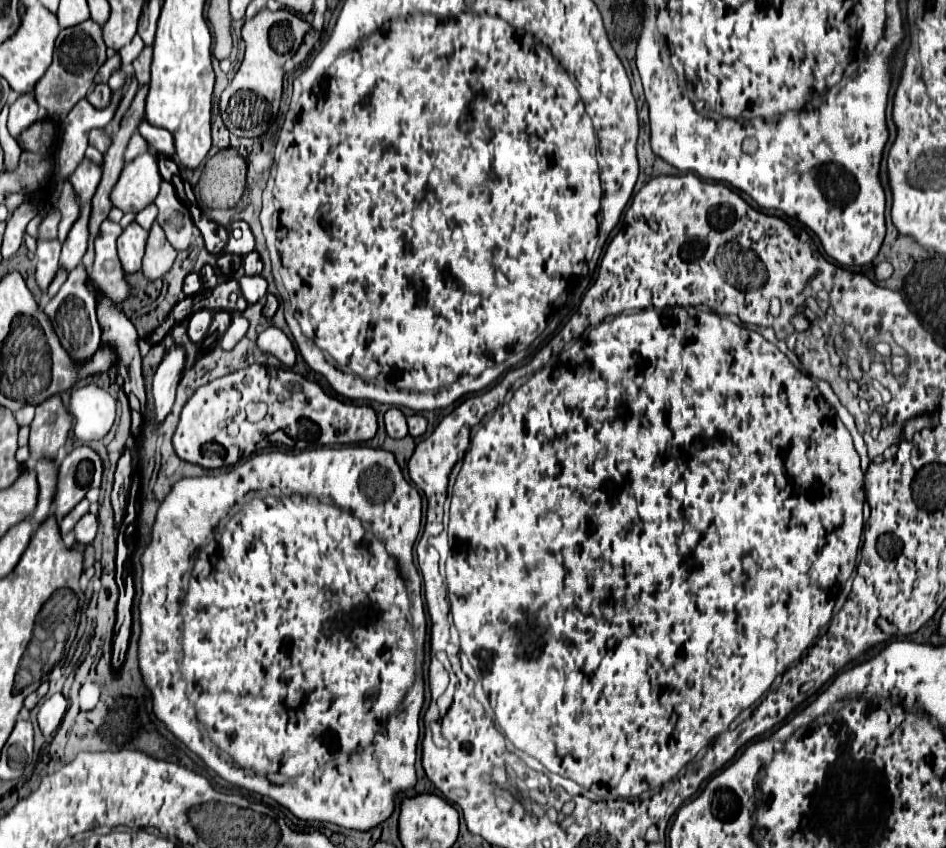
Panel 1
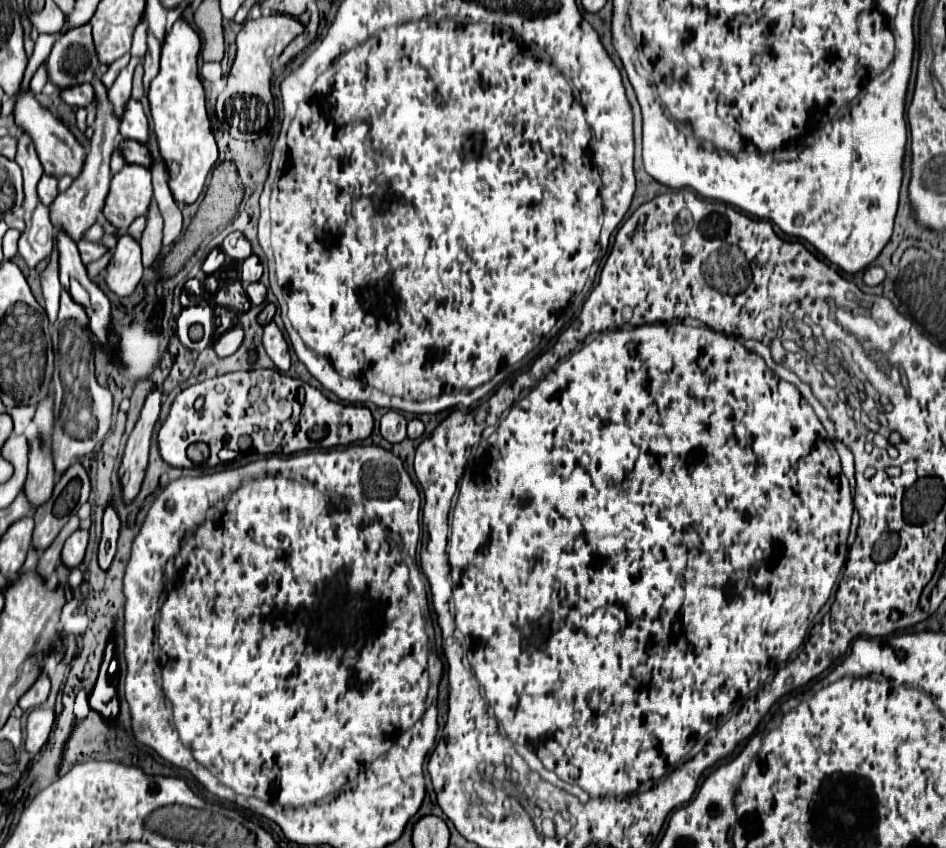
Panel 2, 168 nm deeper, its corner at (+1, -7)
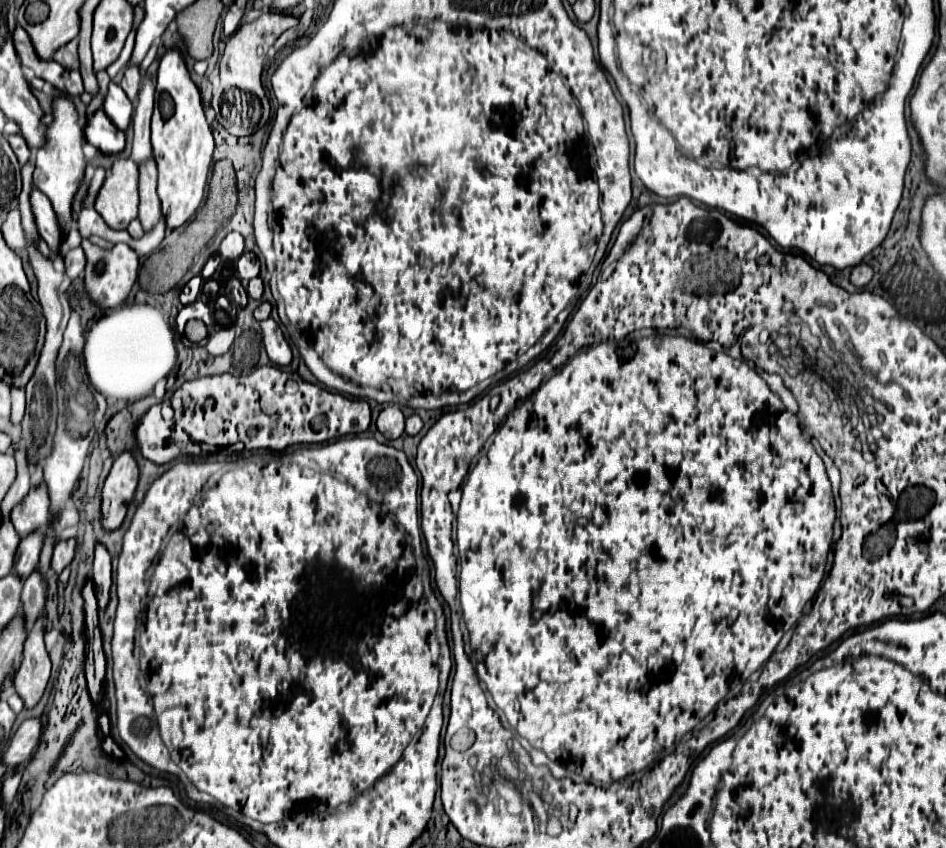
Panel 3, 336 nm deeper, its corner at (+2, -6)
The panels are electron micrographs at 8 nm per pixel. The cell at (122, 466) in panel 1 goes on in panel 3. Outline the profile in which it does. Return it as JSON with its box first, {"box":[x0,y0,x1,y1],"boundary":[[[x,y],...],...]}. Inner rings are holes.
{"box":[93,545,111,611],"boundary":[[[95,545],[93,583],[99,611],[105,611],[109,605],[109,589],[111,589],[111,557],[103,545]]]}

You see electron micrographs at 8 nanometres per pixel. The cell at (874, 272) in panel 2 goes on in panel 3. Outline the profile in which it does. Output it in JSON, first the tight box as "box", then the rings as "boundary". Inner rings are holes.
{"box":[849,263,873,287],"boundary":[[[859,263],[857,267],[853,267],[851,275],[849,275],[849,281],[855,285],[855,287],[865,287],[873,277],[873,269],[867,265],[867,263]]]}

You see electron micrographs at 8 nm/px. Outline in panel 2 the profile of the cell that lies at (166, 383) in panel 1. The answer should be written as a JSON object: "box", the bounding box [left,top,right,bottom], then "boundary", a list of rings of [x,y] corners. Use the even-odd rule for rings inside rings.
{"box":[120,390,164,502],"boundary":[[[154,390],[146,398],[140,420],[136,422],[136,426],[128,438],[122,466],[120,466],[120,480],[124,486],[124,502],[130,502],[140,492],[146,464],[148,464],[152,432],[154,432],[154,426],[158,422],[160,408],[162,408],[162,396],[164,396],[162,390]]]}

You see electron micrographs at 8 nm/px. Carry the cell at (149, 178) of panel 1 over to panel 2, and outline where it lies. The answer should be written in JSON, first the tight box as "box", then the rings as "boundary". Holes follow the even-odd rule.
{"box":[104,164,152,230],"boundary":[[[126,164],[112,176],[110,192],[104,206],[106,220],[120,230],[126,230],[134,218],[148,212],[152,200],[152,176],[148,168]]]}

